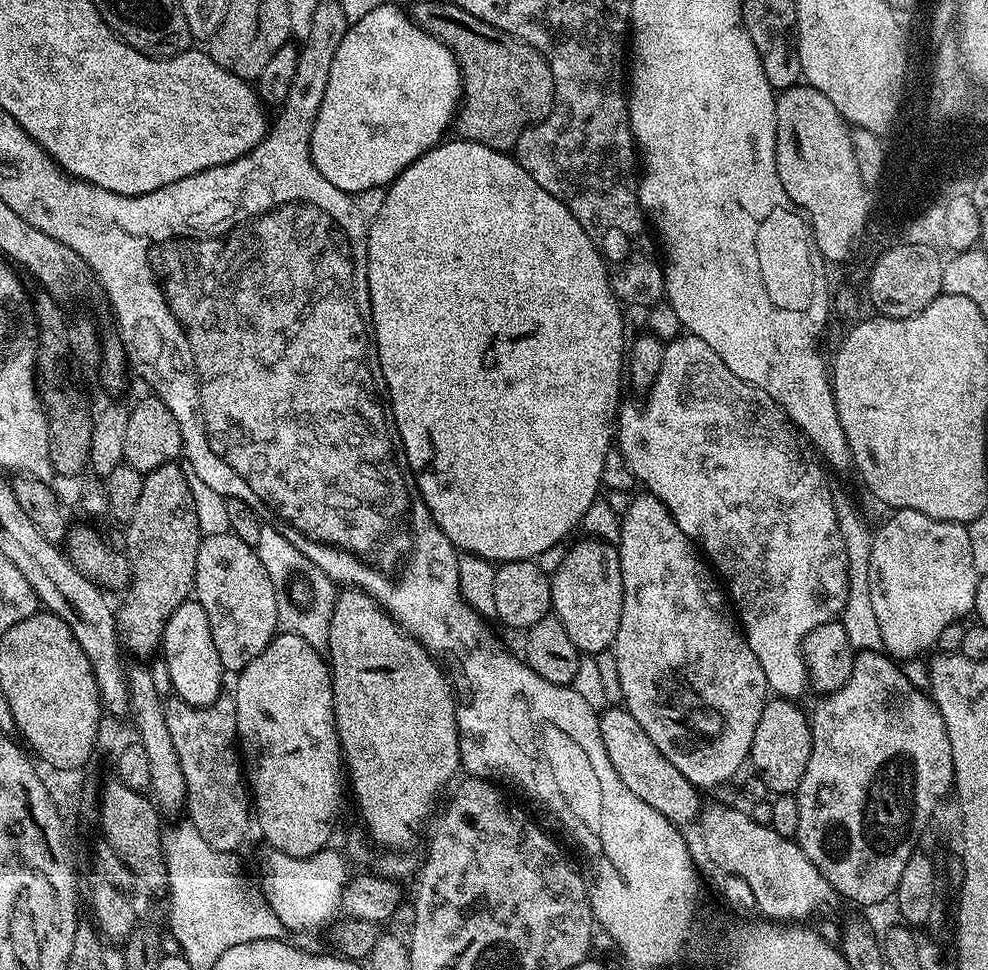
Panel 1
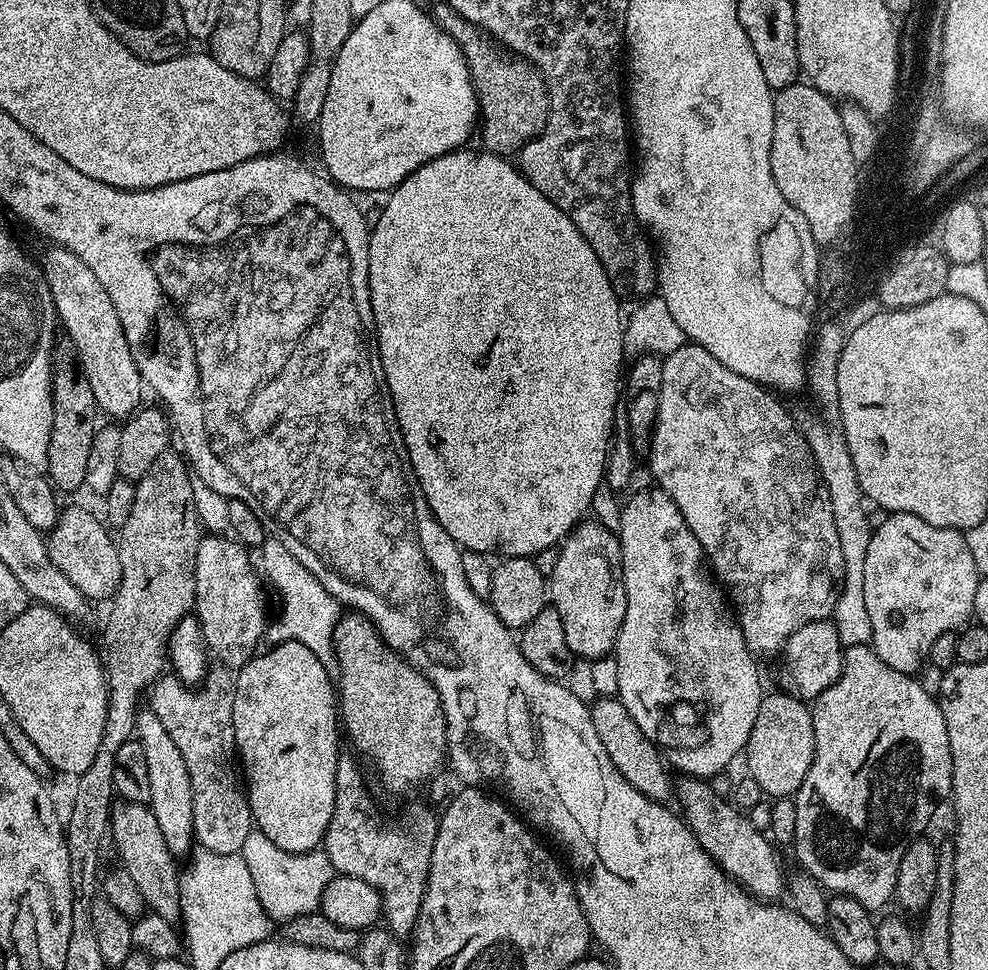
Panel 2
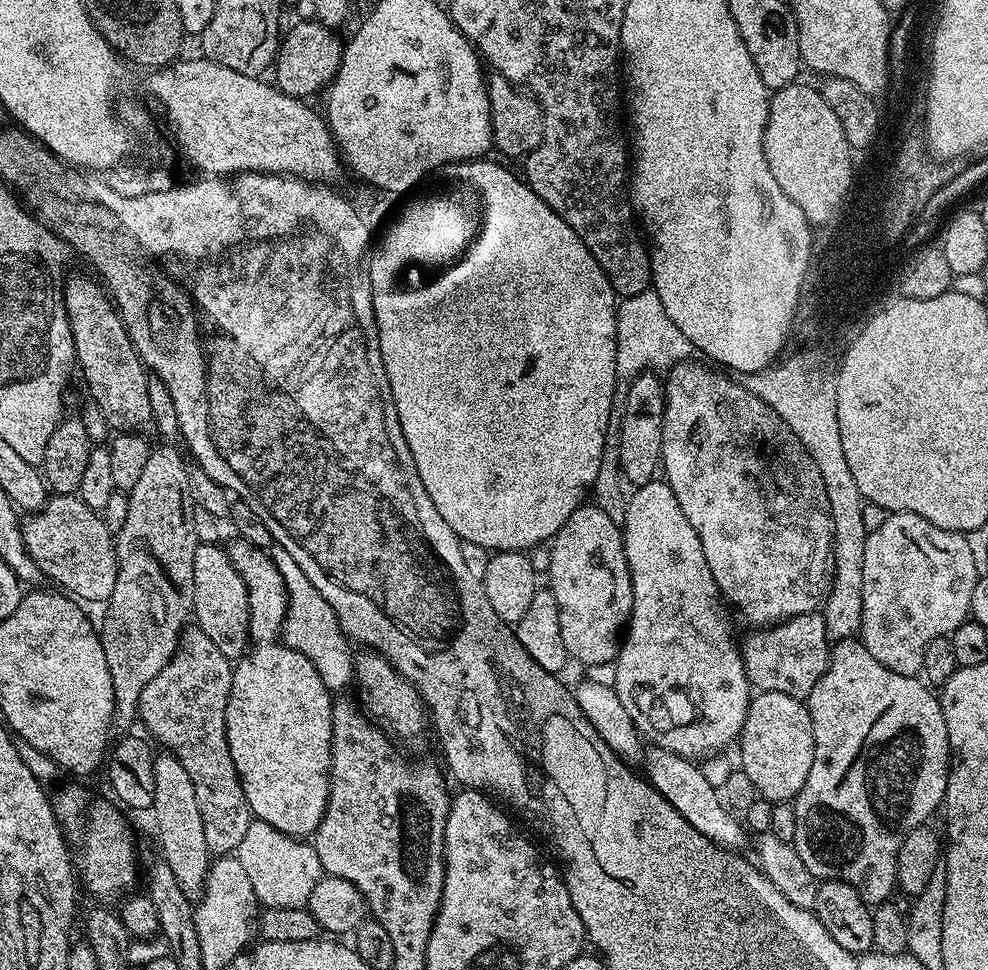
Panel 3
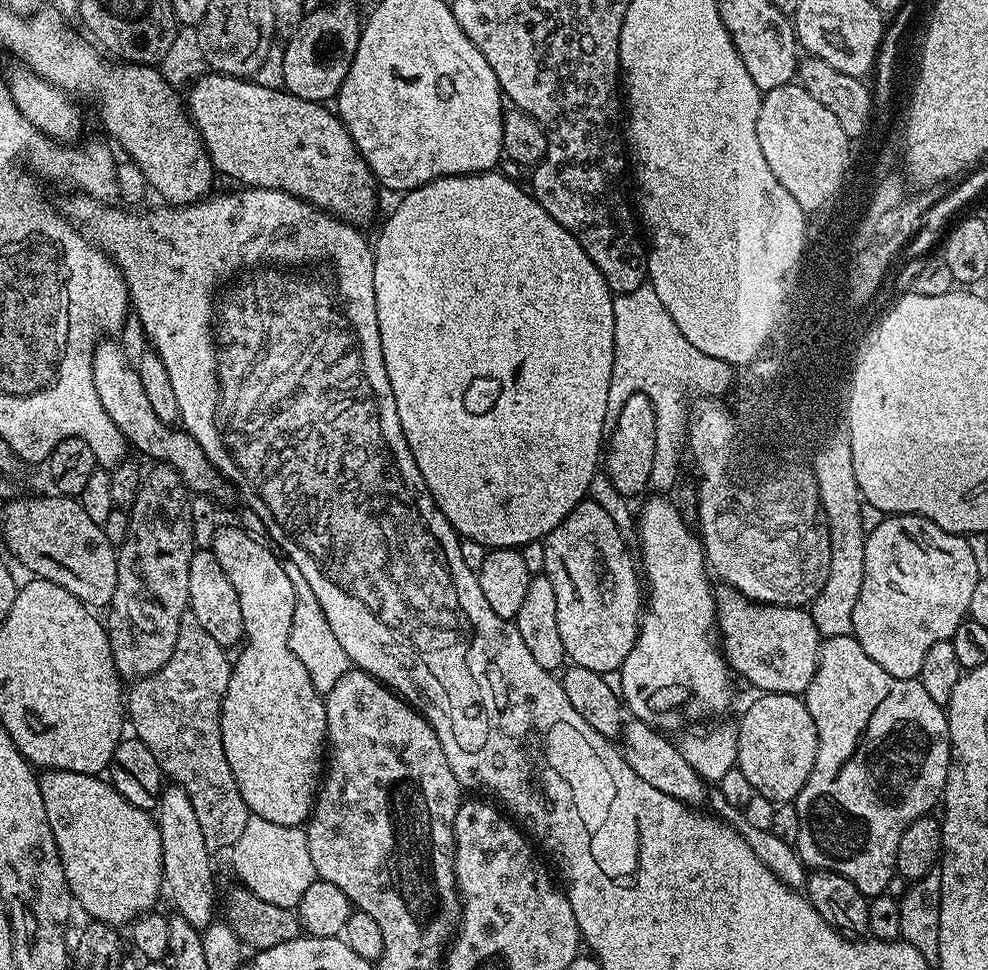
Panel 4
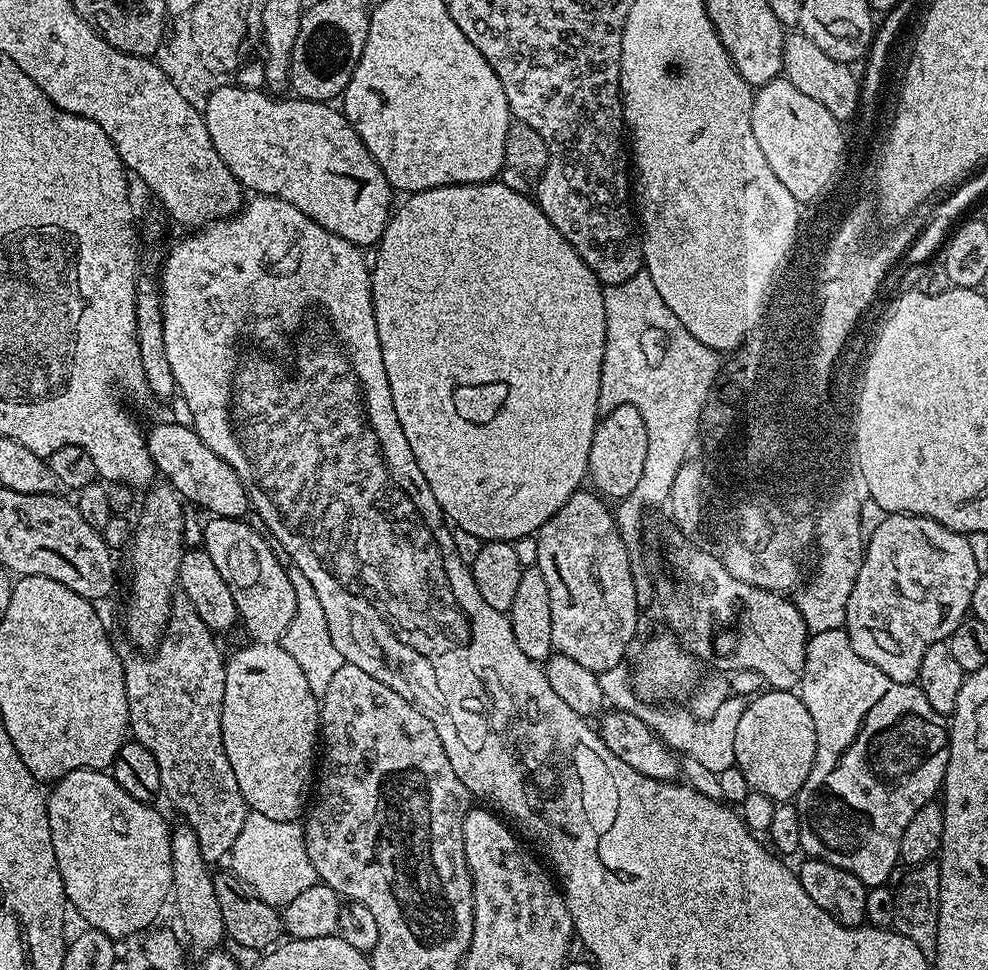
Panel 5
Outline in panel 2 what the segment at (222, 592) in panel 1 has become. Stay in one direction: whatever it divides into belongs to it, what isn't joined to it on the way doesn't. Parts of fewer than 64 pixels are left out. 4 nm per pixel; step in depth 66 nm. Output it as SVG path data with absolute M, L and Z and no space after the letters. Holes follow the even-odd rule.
M201 535L196 555L196 602L194 616L199 620L207 651L217 656L229 670L239 670L257 655L264 636L264 592L249 549L239 540Z

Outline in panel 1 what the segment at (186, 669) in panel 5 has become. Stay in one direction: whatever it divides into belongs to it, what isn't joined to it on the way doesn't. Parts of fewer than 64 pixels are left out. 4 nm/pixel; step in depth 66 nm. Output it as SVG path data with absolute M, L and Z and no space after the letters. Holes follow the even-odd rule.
M221 694L214 703L202 708L188 705L177 698L170 700L164 704L164 717L166 730L170 730L170 738L174 741L174 750L178 750L178 762L182 762L182 774L186 778L187 819L198 828L199 833L214 850L235 853L236 847L248 836L248 820L250 824L250 792L242 771L242 756L238 751L236 735L236 697L232 694Z

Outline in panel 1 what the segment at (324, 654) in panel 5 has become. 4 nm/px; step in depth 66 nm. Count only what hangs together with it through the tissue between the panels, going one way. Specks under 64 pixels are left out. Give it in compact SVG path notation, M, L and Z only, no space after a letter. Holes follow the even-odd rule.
M268 525L261 527L258 542L254 547L258 554L258 560L265 567L266 574L269 575L276 587L282 588L289 585L293 578L302 579L309 584L311 599L306 606L297 606L288 598L279 601L279 623L287 631L306 638L306 642L310 642L310 646L314 646L314 650L318 650L322 654L327 653L330 614L334 614L334 602L338 595L336 583L326 574L322 574L322 570L318 570L318 566L314 566L314 562L310 562L310 558L306 558L306 554L302 554L302 550L298 550L298 546L286 542L286 538L283 538L282 534L278 533L278 530L274 530L273 527Z

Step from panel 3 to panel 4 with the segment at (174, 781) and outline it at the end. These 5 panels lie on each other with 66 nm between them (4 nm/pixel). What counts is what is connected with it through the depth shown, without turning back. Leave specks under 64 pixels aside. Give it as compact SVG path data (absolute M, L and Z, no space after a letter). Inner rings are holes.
M169 783L160 796L160 807L155 809L154 819L162 838L162 866L164 867L163 887L172 895L177 904L179 915L190 922L190 926L204 930L213 923L216 915L216 876L212 873L213 853L206 846L206 838L202 838L202 826L198 826L198 814L194 814L194 806L190 806L190 798L178 784Z

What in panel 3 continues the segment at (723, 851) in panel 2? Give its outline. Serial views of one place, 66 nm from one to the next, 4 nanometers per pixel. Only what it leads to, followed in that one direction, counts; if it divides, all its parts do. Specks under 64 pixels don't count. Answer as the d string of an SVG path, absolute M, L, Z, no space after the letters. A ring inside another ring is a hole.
M649 747L644 753L642 772L649 784L658 790L698 830L706 834L710 842L729 850L740 850L744 843L749 843L750 836L742 823L741 817L731 811L722 799L721 793L706 782L701 765L695 760L687 760L665 748ZM644 768L644 769L643 769Z

